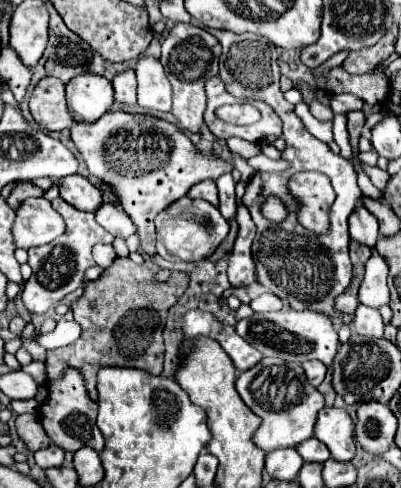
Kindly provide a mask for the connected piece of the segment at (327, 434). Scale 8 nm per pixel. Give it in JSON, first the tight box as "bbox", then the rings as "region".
{"bbox":[314,407,356,461],"region":[[[324,407],[318,413],[318,421],[314,427],[314,437],[328,445],[332,459],[336,461],[352,461],[356,453],[354,443],[354,423],[346,409]]]}

